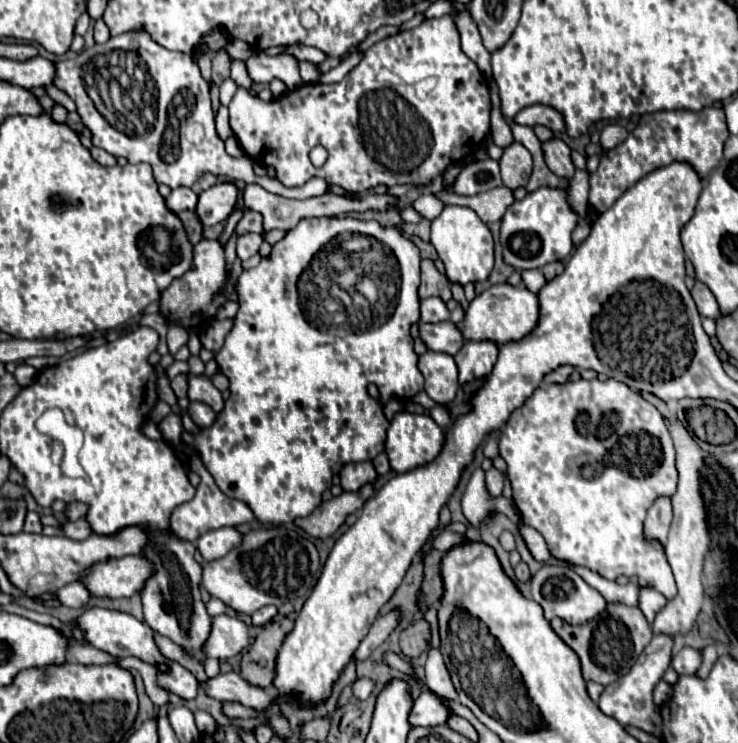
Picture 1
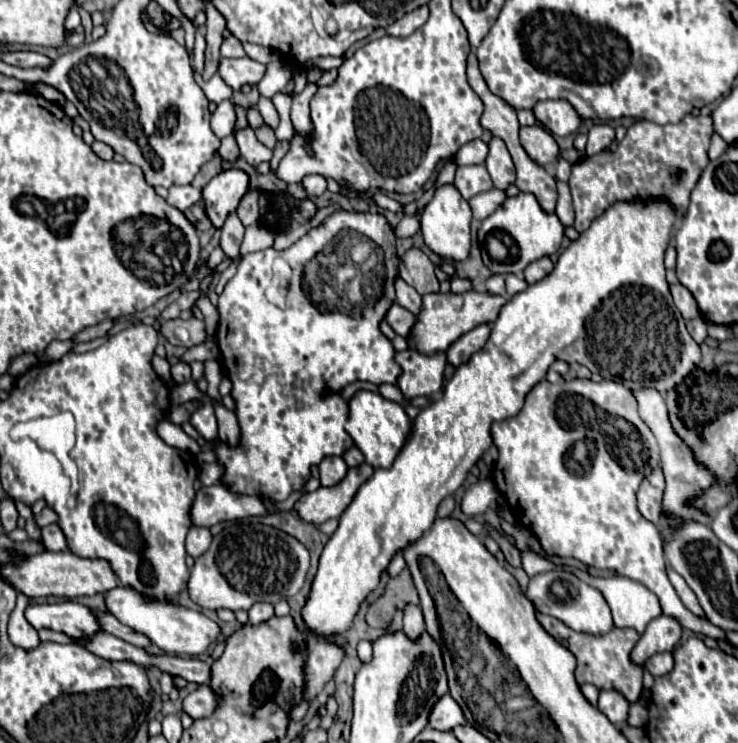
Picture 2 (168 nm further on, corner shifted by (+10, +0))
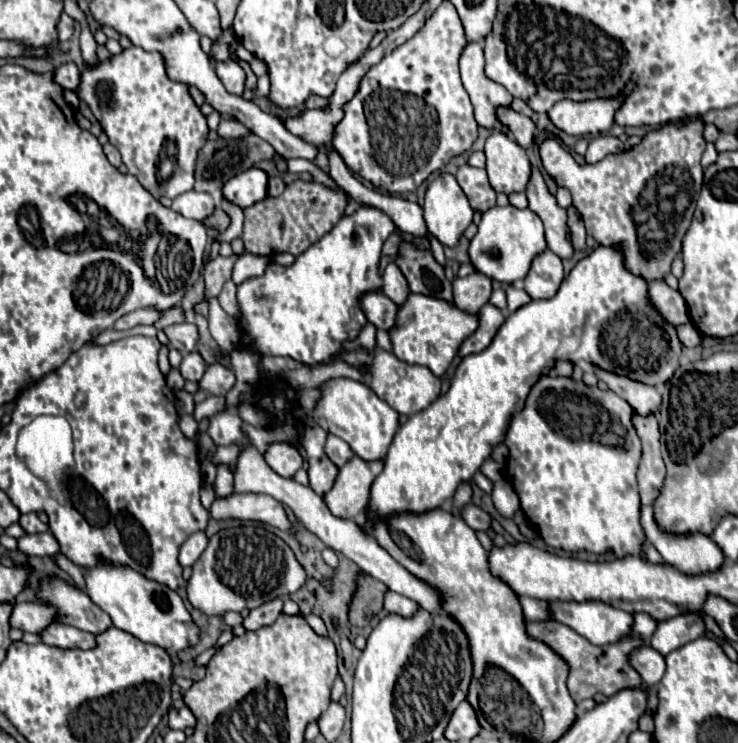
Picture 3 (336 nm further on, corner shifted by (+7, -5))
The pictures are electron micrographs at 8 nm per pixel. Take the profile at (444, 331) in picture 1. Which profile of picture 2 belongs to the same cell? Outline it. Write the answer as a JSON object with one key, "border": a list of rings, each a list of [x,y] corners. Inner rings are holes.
{"border":[[[393,303],[393,307],[387,311],[387,323],[395,329],[395,333],[397,335],[401,335],[401,337],[411,337],[411,329],[413,329],[413,325],[417,323],[417,317],[411,313],[411,311],[405,311],[401,305],[397,305],[397,303]]]}

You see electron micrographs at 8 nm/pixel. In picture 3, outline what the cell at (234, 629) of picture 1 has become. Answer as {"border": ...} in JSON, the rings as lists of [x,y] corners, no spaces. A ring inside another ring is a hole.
{"border":[[[102,558],[96,562],[96,566],[86,568],[84,578],[86,594],[112,618],[112,624],[116,628],[136,636],[142,642],[168,648],[172,656],[178,650],[198,642],[198,626],[190,618],[176,590],[170,590],[168,586],[146,578],[144,574],[132,570],[130,566],[110,564]]]}

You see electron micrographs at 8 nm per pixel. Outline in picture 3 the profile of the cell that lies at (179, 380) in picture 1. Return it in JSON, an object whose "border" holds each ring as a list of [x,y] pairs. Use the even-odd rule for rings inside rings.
{"border":[[[194,350],[194,352],[190,352],[190,354],[186,354],[186,356],[182,358],[180,372],[182,372],[182,376],[184,376],[186,380],[194,380],[194,382],[198,382],[198,380],[204,376],[204,372],[206,372],[206,362],[204,362],[204,358],[200,356],[198,350]]]}

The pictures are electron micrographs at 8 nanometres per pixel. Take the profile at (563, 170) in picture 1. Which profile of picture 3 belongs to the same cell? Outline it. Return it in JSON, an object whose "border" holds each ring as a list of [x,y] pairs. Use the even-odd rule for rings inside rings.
{"border":[[[500,106],[500,108],[496,108],[496,118],[498,118],[498,122],[502,126],[508,128],[508,134],[514,136],[514,140],[522,148],[526,148],[526,150],[532,148],[532,140],[534,140],[536,126],[534,126],[534,122],[528,116],[522,116],[522,114],[514,112],[512,108]]]}

